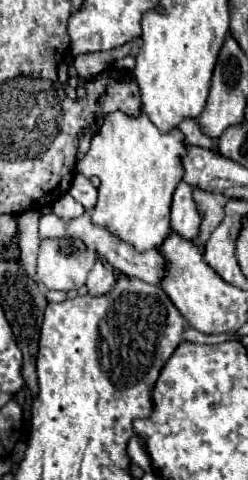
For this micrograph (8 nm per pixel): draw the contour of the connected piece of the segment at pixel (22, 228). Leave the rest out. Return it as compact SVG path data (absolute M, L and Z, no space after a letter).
M20 214L16 216L18 224L18 246L20 246L20 264L28 276L36 274L36 258L40 248L40 234L38 234L38 220L40 214Z

